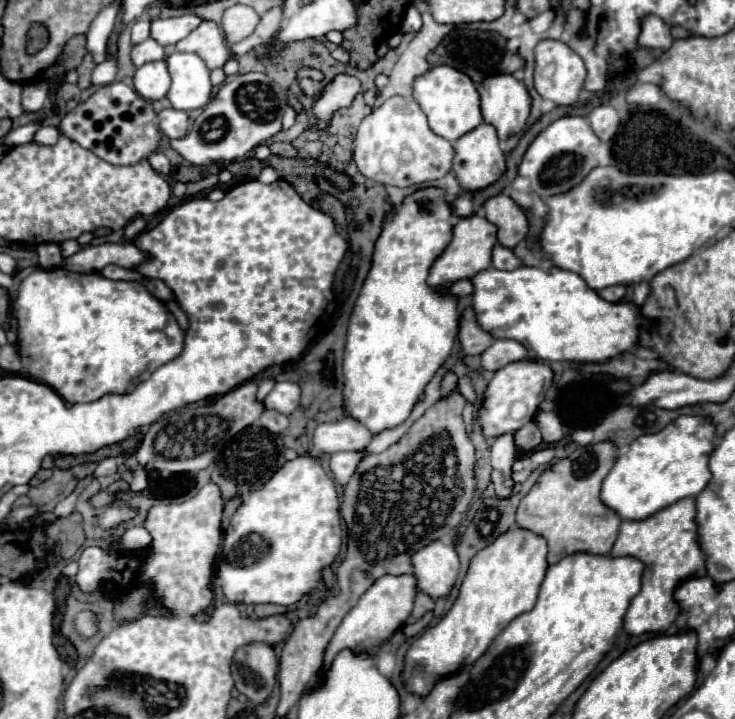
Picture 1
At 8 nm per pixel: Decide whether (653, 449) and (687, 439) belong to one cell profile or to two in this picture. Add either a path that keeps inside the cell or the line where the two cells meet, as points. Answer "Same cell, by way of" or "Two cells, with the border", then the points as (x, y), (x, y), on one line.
Same cell, by way of (670, 446)

